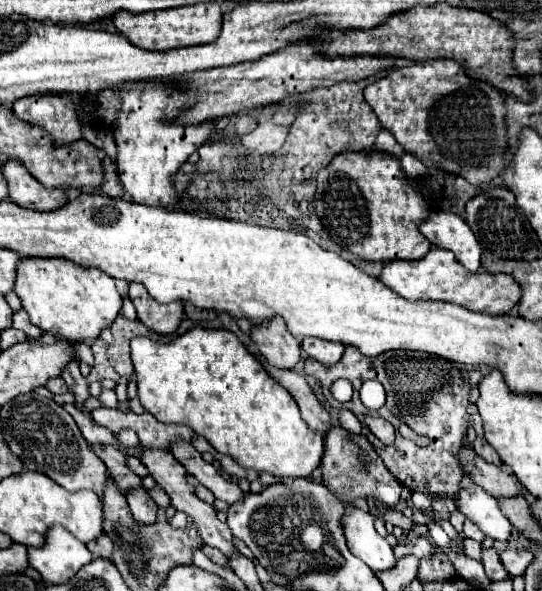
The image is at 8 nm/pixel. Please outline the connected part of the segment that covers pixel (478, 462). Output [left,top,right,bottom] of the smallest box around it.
[461,442,523,498]

